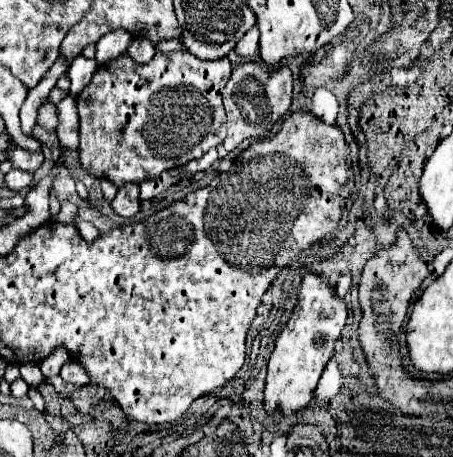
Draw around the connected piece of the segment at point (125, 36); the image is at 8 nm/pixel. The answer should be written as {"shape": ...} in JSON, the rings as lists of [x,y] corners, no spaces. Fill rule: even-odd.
{"shape":[[[114,29],[112,33],[104,35],[96,43],[96,61],[102,65],[116,59],[118,55],[126,53],[126,49],[130,47],[130,41],[132,41],[132,35],[126,29]]]}

